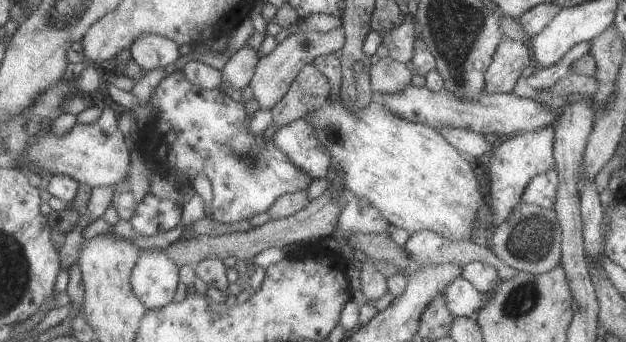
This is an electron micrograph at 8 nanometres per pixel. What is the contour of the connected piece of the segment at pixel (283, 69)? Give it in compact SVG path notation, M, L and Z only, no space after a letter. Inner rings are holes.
M342 26L334 27L327 32L296 32L290 34L279 46L267 56L260 58L251 88L254 99L260 105L259 109L272 110L273 107L290 91L290 84L300 73L300 70L315 57L334 54L345 44L345 33Z

